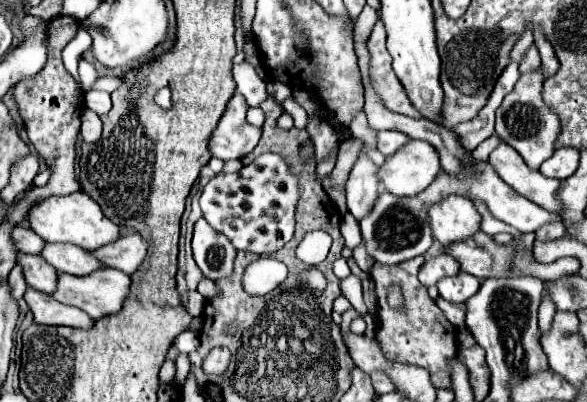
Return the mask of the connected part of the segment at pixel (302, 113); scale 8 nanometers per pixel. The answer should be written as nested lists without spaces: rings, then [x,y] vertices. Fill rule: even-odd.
[[[288,98],[288,100],[284,102],[284,108],[286,108],[286,112],[294,118],[294,126],[300,128],[300,130],[304,130],[306,124],[308,124],[308,114],[306,114],[306,110],[304,110],[302,106],[298,106],[292,98]]]

